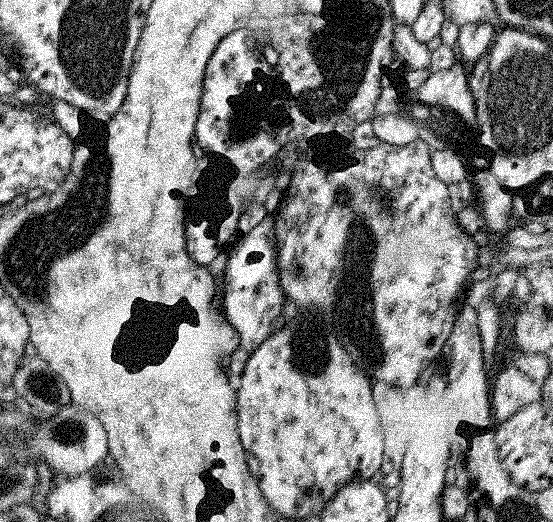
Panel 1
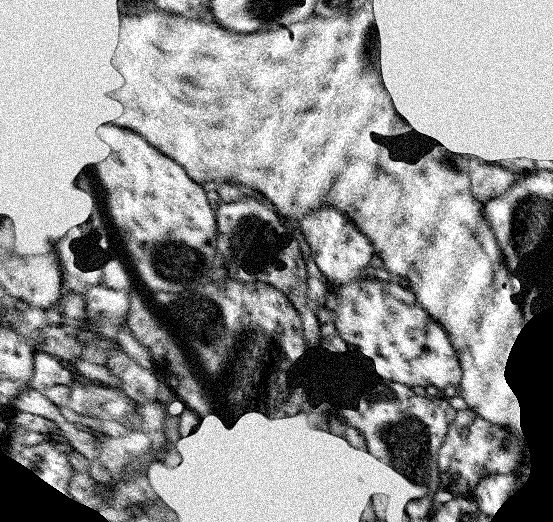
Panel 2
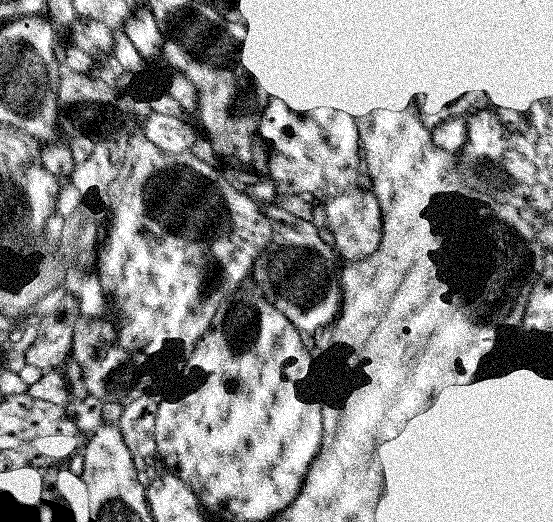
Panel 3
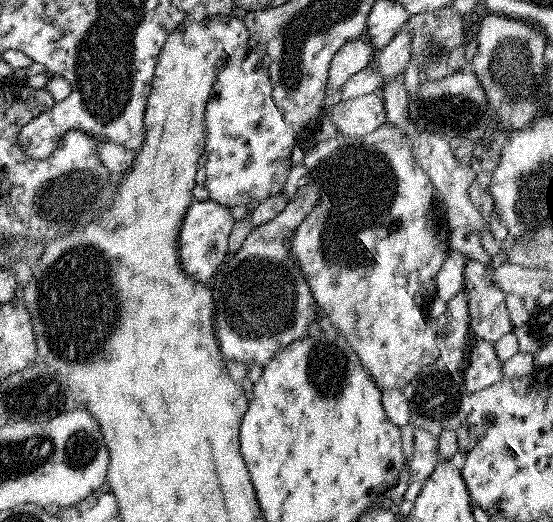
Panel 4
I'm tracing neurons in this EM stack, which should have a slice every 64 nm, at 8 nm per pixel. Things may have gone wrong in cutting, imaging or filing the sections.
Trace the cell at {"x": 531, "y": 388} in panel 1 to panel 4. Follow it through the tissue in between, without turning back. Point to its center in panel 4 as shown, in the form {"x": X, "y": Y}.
{"x": 484, "y": 370}

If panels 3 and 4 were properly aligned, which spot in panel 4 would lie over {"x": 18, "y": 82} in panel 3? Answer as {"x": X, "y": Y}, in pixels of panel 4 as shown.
{"x": 516, "y": 82}

